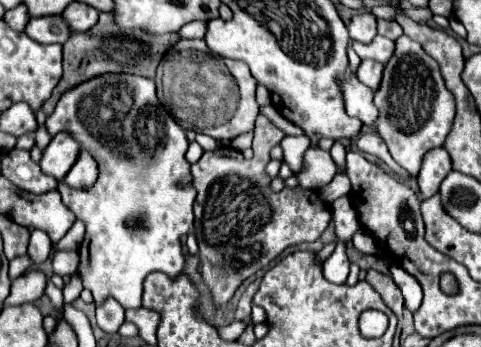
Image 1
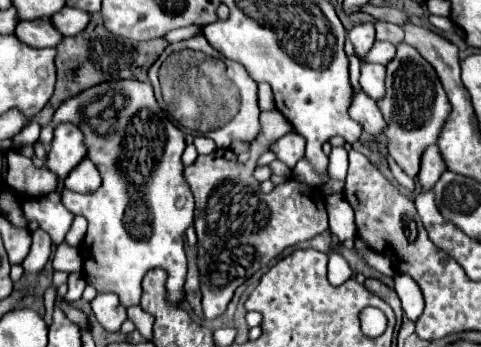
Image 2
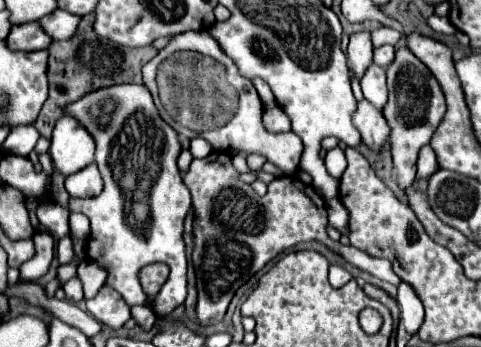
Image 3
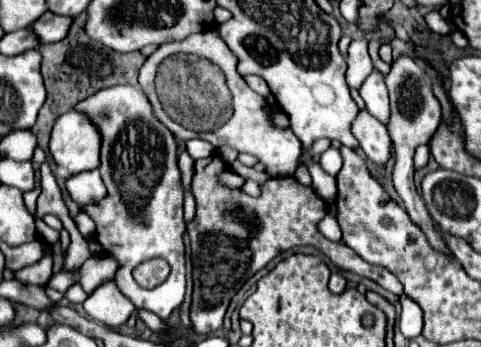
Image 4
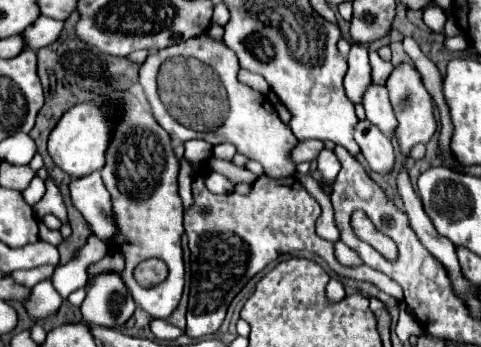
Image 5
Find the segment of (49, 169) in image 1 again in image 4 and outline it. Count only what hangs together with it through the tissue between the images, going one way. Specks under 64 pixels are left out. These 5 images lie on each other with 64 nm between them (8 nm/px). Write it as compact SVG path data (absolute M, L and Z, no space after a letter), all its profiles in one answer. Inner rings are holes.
M80 112L62 114L50 138L50 154L58 168L68 174L86 172L100 164L100 134L96 126Z

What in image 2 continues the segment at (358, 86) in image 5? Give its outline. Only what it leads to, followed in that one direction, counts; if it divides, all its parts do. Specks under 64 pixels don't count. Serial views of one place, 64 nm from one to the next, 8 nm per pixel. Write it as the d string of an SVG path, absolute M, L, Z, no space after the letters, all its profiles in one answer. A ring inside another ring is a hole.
M360 22L348 32L350 42L356 46L356 56L362 58L374 44L374 24L372 22Z

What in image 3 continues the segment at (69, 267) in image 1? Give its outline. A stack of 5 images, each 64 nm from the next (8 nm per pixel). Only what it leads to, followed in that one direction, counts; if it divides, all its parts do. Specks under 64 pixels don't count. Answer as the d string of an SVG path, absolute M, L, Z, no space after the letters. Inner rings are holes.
M66 236L66 238L58 240L58 260L60 260L60 264L74 262L74 258L76 258L76 254L74 254L74 250L72 250L72 242L70 242L70 238Z

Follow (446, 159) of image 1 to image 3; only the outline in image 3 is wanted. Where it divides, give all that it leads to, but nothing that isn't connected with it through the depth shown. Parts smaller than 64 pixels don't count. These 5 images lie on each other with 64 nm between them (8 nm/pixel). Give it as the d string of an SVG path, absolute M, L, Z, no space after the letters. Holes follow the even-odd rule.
M424 146L420 150L420 156L418 156L418 178L426 178L428 180L438 170L440 170L440 166L436 162L436 154L432 152L432 146Z

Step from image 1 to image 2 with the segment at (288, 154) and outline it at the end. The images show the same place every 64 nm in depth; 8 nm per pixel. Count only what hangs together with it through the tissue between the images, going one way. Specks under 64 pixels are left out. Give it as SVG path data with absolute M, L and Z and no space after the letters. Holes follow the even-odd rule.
M286 134L272 146L272 152L276 152L278 160L282 160L286 166L294 168L296 162L304 156L304 146L306 144L300 134Z

